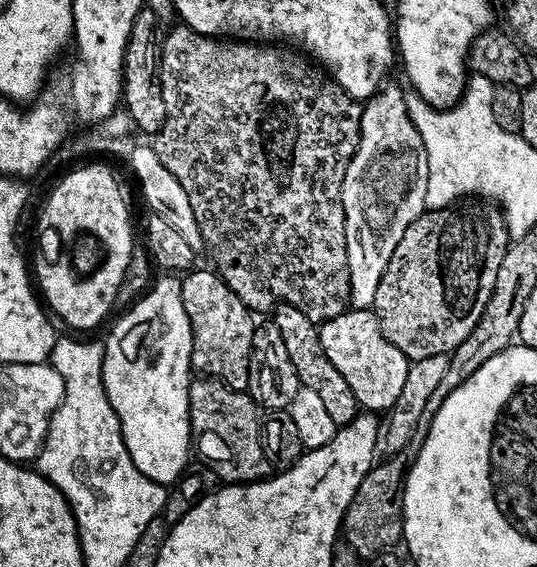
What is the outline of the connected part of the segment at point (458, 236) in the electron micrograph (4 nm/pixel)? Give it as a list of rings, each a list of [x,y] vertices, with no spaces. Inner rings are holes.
[[[468,200],[447,210],[425,209],[424,213],[416,217],[414,224],[410,224],[410,228],[406,228],[406,232],[402,232],[402,240],[398,240],[398,248],[394,248],[394,256],[390,256],[390,264],[378,284],[378,292],[374,292],[371,309],[374,311],[376,319],[380,321],[380,327],[386,340],[390,340],[390,344],[394,344],[394,348],[398,348],[398,352],[405,354],[412,362],[426,360],[426,356],[451,354],[454,348],[458,348],[458,344],[462,344],[462,340],[466,340],[466,336],[470,336],[470,332],[474,332],[474,324],[478,324],[478,320],[486,308],[486,300],[490,300],[490,292],[494,292],[494,280],[498,277],[498,264],[502,264],[502,256],[508,251],[509,245],[510,235],[504,219],[504,211],[491,201]]]

